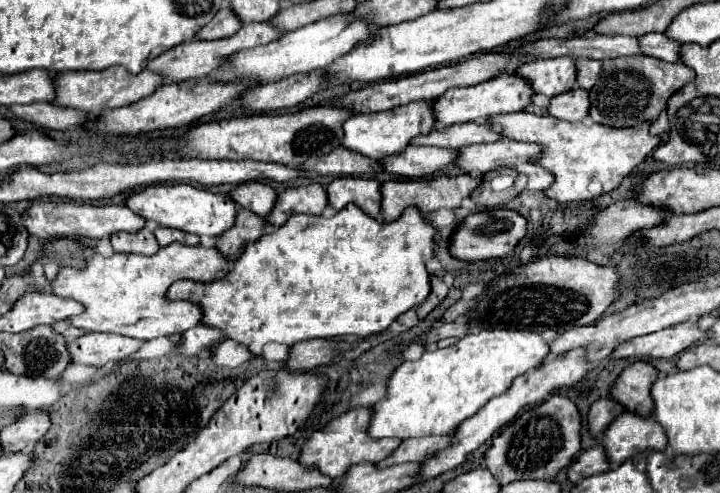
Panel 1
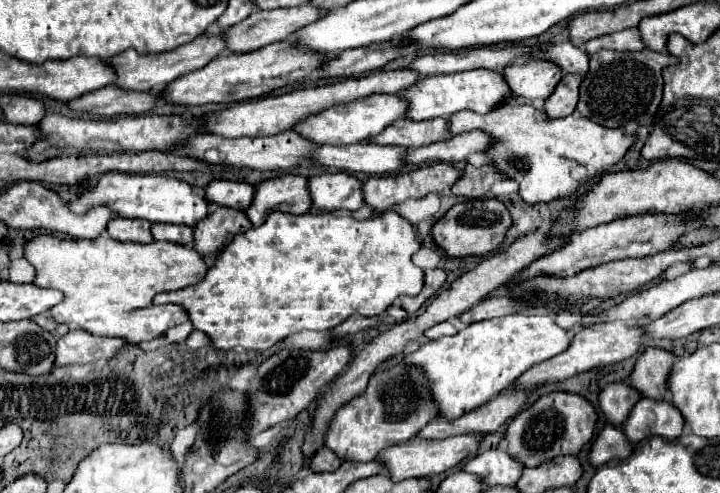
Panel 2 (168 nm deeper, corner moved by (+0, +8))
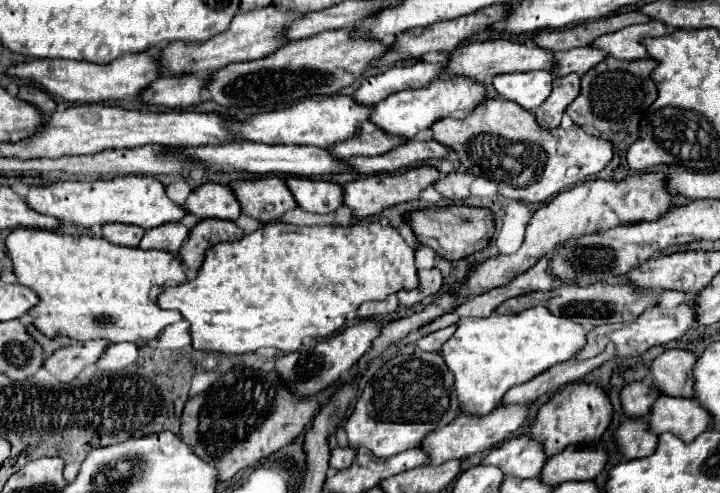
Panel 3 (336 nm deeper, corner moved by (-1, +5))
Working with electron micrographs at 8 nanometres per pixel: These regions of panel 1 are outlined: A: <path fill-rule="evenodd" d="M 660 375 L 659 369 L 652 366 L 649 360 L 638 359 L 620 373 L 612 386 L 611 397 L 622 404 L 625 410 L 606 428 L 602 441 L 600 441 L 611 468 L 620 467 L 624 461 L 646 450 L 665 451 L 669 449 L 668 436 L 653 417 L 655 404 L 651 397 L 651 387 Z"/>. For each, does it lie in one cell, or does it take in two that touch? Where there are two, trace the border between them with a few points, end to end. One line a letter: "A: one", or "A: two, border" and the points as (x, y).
A: two, border (625, 410), (642, 416), (652, 415)

